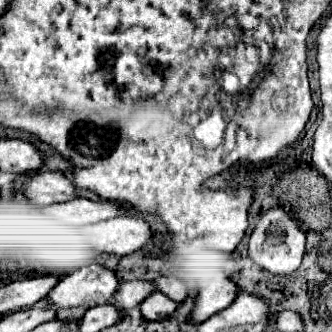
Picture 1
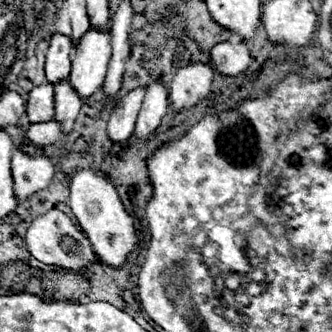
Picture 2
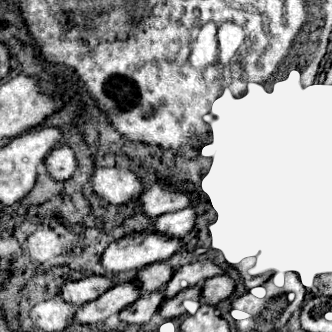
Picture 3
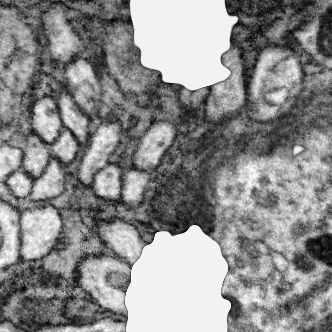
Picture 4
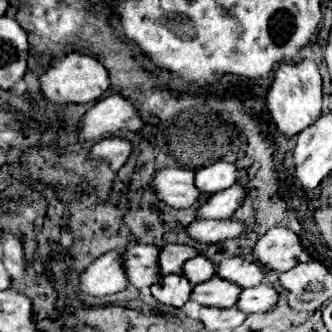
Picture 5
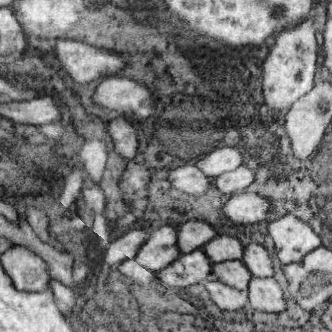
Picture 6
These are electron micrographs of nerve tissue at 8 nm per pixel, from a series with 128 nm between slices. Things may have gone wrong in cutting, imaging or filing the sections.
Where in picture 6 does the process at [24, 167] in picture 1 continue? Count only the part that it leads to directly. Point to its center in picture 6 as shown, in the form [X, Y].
[124, 131]

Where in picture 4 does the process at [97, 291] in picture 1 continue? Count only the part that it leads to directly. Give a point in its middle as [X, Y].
[66, 147]

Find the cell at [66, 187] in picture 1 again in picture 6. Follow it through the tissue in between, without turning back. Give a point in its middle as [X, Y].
[191, 181]

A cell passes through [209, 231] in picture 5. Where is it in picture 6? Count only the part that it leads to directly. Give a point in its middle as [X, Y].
[246, 208]

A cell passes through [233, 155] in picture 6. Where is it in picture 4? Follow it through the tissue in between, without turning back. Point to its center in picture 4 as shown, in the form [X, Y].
[133, 182]

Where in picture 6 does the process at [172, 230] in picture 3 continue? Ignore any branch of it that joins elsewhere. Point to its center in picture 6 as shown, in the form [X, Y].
[234, 182]

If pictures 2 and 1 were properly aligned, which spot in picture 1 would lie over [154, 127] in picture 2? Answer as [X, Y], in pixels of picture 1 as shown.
[137, 195]

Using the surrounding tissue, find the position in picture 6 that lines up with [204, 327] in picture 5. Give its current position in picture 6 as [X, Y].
[210, 310]

